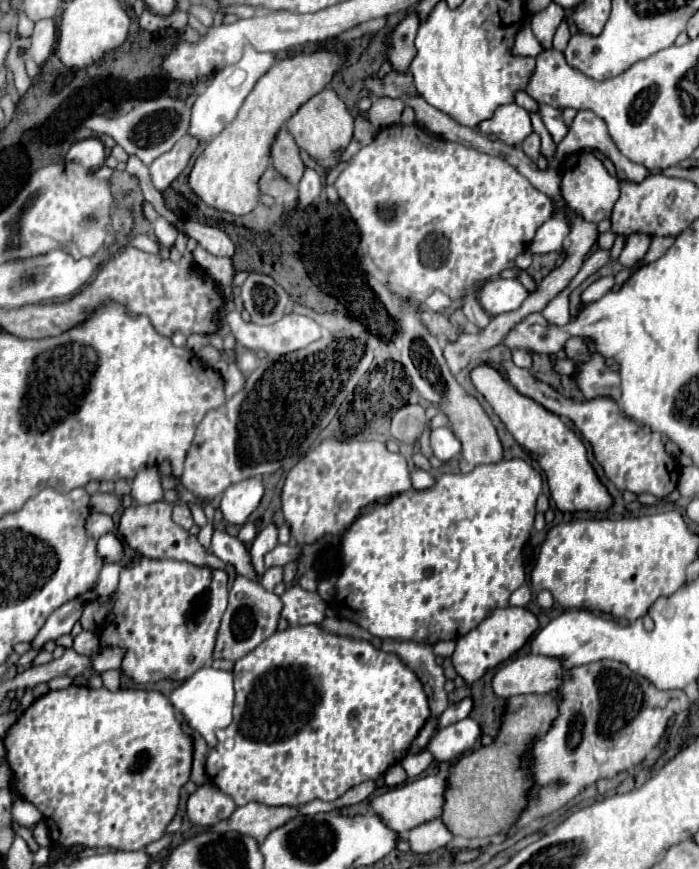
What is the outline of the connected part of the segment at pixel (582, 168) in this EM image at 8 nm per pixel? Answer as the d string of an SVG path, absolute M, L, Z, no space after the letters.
M584 152L584 154L572 154L566 158L564 164L560 164L562 170L562 196L568 202L568 212L576 212L584 216L584 220L600 222L612 214L614 202L620 196L618 180L608 174L602 160L596 154Z

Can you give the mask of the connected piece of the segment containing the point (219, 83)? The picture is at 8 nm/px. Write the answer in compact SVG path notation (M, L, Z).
M250 44L244 48L244 56L240 58L240 62L220 70L212 82L208 84L208 88L204 92L200 92L194 100L192 106L192 118L190 118L190 126L188 126L188 136L196 138L200 144L210 142L214 136L218 136L222 132L222 128L226 124L230 124L236 116L236 112L240 110L242 102L246 100L246 96L252 92L254 84L260 80L260 76L276 62L274 54L262 54L256 52Z

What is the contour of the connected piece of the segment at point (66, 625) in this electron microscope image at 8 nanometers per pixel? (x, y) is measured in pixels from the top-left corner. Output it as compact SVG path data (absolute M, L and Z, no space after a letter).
M74 598L74 600L66 602L66 604L62 604L60 608L56 608L50 614L50 618L46 620L44 628L30 642L32 650L40 650L48 640L58 640L60 636L70 634L72 626L78 622L78 618L82 614L82 608L84 608L84 602L78 600L78 598Z

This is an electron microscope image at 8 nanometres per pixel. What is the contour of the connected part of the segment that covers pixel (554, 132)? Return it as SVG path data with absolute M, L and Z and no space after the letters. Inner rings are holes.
M540 104L538 114L542 116L542 120L544 120L544 124L546 124L550 136L554 138L554 142L560 142L560 140L566 136L566 132L568 132L568 128L566 128L566 124L564 124L564 120L562 120L560 110L558 110L558 108L552 108L552 106L548 106L548 104Z

